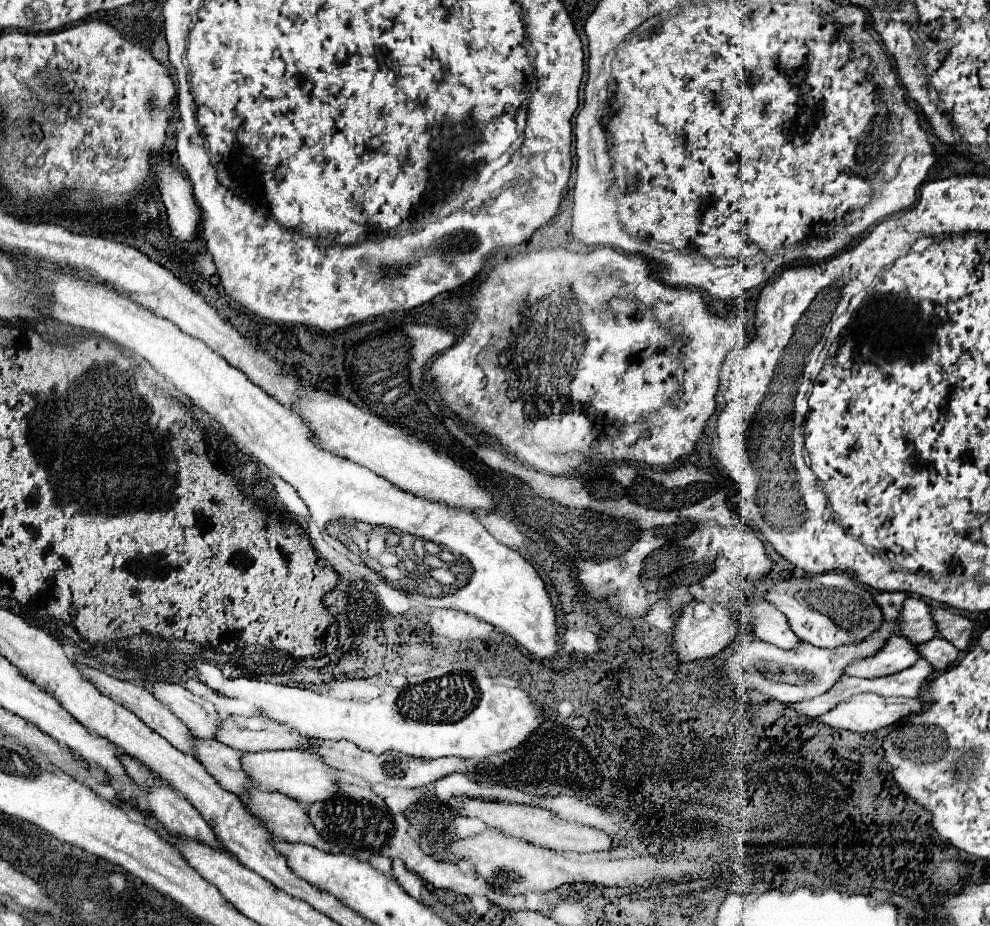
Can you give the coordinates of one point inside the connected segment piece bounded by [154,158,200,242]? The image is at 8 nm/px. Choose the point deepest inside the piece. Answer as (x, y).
(183, 215)

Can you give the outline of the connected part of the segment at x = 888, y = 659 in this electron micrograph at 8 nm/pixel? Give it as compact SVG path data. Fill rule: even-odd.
M890 636L874 656L850 662L844 668L844 674L860 676L860 678L888 676L892 672L910 668L918 658L920 656L916 654L916 646L912 642L898 636Z

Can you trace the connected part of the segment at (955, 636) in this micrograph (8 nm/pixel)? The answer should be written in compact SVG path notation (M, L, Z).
M936 606L932 610L932 620L936 622L936 630L938 630L940 638L948 640L958 650L966 650L970 646L974 622L970 622L962 614L952 612L948 608L942 608L942 606Z

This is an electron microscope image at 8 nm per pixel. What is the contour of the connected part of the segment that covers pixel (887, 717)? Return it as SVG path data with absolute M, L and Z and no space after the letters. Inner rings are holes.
M856 694L848 700L834 706L830 712L816 716L818 722L834 728L834 730L850 730L850 732L876 732L878 728L888 728L902 720L902 716L908 716L912 712L920 712L924 704L914 698L902 698L902 696L878 696L878 694Z

